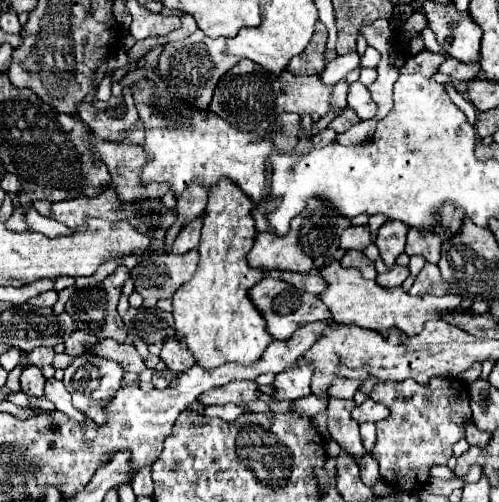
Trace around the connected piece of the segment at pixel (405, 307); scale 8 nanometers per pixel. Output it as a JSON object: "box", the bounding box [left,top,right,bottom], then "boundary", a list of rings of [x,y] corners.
{"box":[319,261,461,335],"boundary":[[[333,261],[325,269],[321,269],[321,277],[327,281],[327,289],[319,295],[319,299],[329,307],[335,323],[365,327],[381,335],[387,335],[387,331],[393,327],[407,335],[417,335],[417,329],[421,329],[427,319],[439,317],[441,313],[447,311],[455,311],[461,303],[459,295],[411,297],[403,287],[393,287],[393,289],[379,287],[375,281],[363,279],[359,269],[341,267],[339,261]]]}

